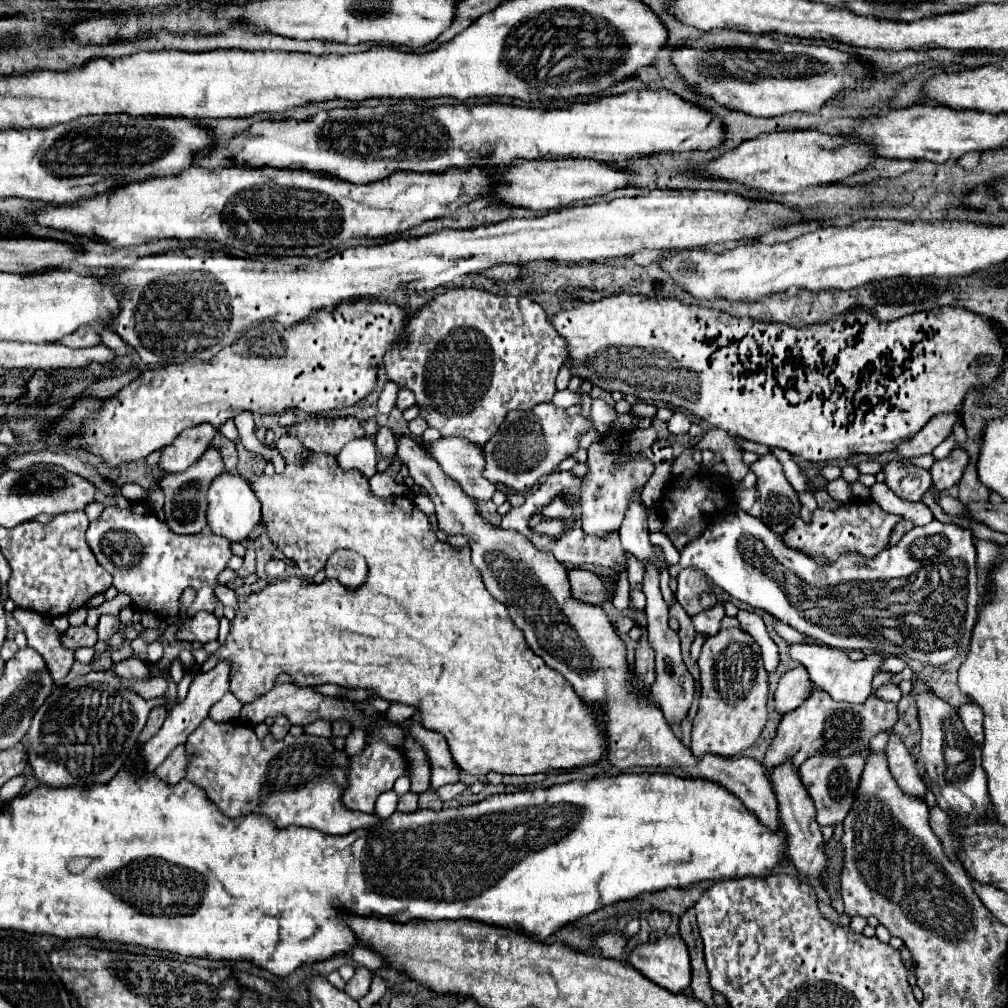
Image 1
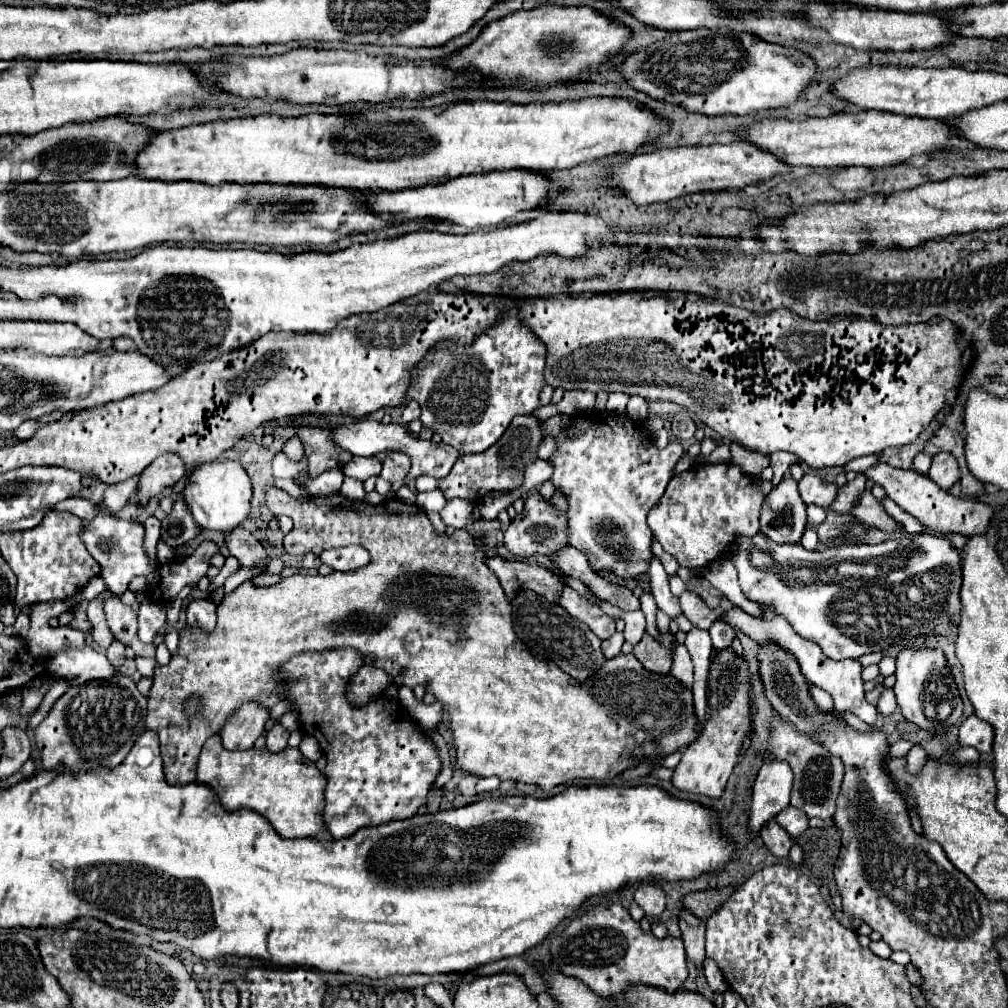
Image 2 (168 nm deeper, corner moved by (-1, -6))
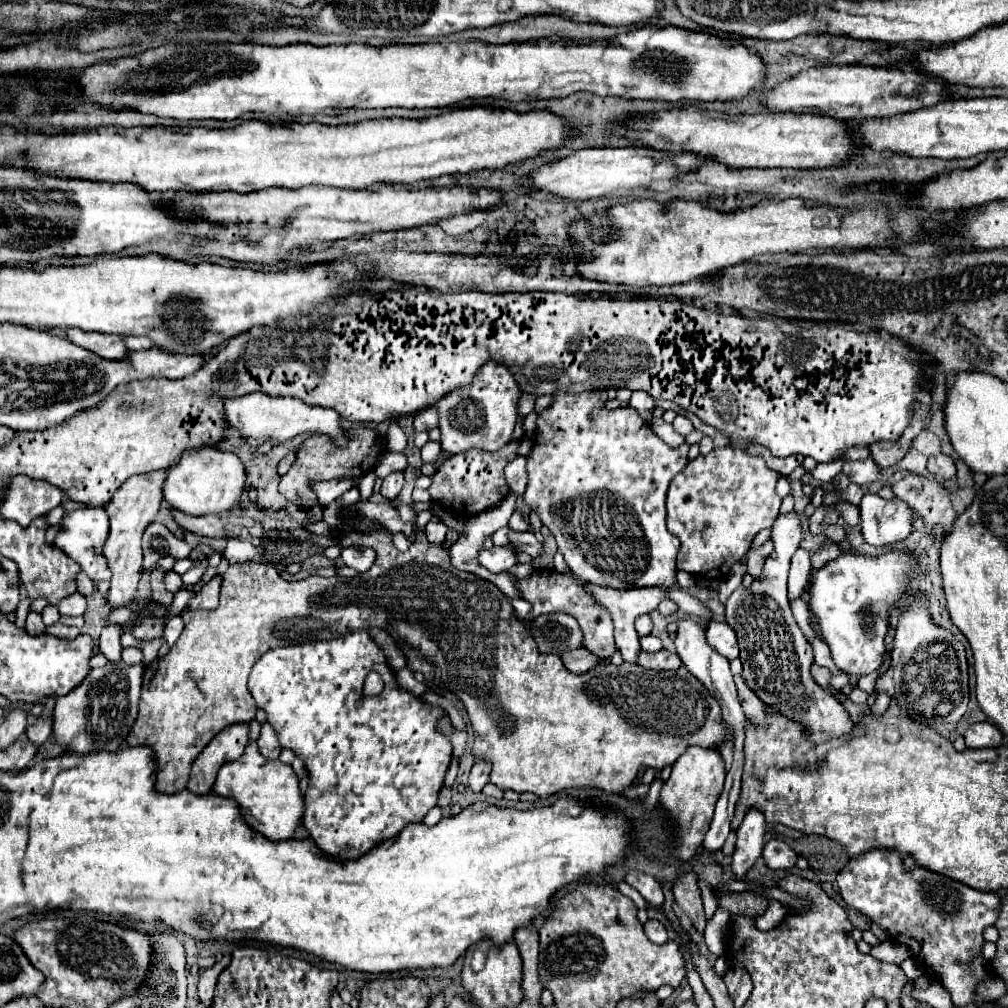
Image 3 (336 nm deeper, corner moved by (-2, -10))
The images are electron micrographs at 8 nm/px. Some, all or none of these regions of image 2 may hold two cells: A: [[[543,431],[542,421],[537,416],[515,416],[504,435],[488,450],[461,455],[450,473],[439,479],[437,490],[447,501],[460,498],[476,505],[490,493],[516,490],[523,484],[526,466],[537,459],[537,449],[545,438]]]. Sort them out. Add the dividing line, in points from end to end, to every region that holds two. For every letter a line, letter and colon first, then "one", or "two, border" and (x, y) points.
A: one

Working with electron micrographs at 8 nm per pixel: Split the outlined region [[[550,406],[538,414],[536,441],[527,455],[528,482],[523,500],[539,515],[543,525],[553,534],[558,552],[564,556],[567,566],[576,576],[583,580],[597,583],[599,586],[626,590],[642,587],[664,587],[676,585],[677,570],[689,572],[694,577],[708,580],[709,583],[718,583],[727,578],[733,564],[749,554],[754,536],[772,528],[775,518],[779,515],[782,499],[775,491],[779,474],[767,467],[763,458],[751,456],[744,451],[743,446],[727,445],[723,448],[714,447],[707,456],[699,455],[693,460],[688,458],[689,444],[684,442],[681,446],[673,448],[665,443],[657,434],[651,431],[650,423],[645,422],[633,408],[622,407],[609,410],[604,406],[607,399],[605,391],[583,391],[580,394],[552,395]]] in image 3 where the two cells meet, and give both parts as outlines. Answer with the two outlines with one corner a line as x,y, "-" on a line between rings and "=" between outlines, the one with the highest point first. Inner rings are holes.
583,391
580,394
559,394
552,395
553,400
550,406
538,414
536,441
530,453
527,455
527,474
528,482
523,500
539,515
543,525
553,534
558,552
564,556
567,566
576,576
583,580
597,583
599,586
613,588
617,590
626,590
630,588
642,587
664,587
676,585
676,558
680,548
680,540
669,533
666,528
666,497
667,491
673,477
685,469
688,458
689,444
684,442
681,446
673,448
665,443
657,434
651,431
650,423
645,422
639,413
633,408
622,407
609,410
604,406
607,399
605,391
=
738,445
714,447
707,456
699,455
690,460
685,469
671,480
666,497
666,528
680,540
676,558
677,570
689,572
709,583
725,580
733,564
749,554
754,536
761,530
772,528
779,515
782,499
775,491
779,476
767,467
763,458
747,454
743,446

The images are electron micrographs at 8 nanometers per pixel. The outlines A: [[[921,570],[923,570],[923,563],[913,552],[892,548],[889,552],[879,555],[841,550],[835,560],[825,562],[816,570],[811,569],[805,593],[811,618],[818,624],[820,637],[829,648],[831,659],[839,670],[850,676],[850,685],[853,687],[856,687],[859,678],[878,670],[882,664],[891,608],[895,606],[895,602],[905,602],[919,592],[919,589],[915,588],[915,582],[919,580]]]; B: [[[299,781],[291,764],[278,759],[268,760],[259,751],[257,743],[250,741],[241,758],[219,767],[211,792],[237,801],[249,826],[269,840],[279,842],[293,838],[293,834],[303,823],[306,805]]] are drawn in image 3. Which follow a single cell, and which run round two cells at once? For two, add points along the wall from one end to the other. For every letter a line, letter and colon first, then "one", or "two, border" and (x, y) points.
A: one
B: one

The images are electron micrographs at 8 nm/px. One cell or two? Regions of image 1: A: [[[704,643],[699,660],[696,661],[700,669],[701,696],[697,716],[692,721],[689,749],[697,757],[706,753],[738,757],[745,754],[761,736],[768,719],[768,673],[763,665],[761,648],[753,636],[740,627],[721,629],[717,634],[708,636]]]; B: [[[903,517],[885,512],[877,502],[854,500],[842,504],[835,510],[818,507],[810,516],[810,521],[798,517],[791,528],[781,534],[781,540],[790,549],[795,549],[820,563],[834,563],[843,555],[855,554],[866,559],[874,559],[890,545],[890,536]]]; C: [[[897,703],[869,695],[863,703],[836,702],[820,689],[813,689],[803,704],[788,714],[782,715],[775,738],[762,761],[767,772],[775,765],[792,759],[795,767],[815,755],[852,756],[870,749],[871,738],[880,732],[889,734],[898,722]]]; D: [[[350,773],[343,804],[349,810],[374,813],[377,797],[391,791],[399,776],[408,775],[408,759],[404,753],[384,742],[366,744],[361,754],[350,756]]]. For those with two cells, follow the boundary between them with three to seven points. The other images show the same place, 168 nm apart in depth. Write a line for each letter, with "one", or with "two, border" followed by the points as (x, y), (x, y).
A: one
B: one
C: one
D: one

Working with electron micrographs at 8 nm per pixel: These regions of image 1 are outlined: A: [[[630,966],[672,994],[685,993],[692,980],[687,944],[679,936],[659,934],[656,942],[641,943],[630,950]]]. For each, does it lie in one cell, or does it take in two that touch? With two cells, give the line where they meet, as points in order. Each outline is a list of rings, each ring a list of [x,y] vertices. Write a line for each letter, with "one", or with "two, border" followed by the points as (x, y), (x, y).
A: one

